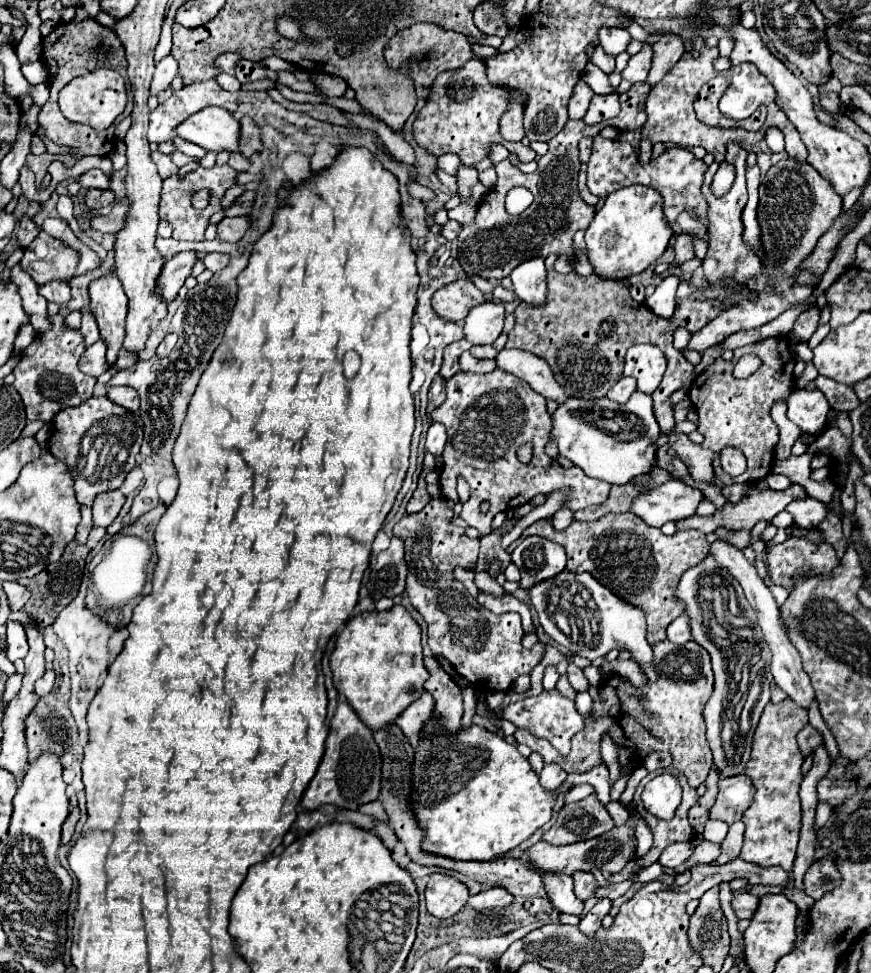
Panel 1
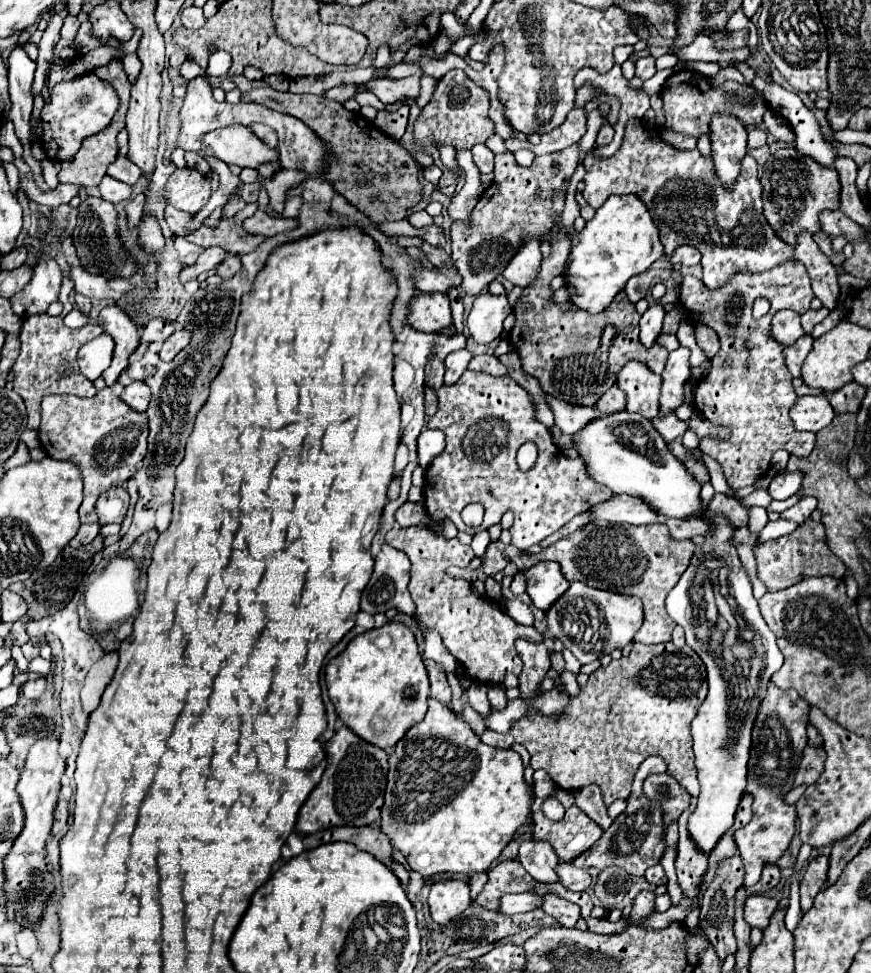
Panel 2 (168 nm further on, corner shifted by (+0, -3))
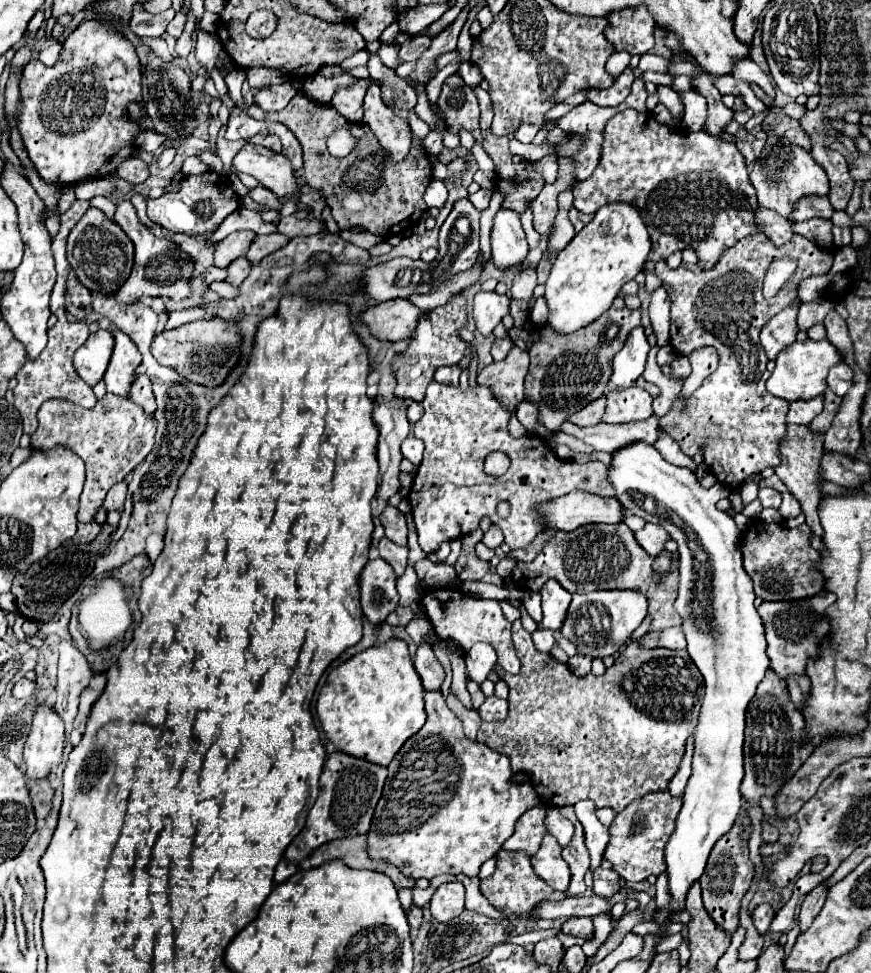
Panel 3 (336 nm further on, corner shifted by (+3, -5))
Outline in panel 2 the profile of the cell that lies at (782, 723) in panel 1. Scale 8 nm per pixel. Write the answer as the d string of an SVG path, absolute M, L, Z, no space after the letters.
M769 683L767 695L753 725L753 747L747 779L747 793L753 795L753 819L733 833L745 863L745 887L759 881L765 865L775 865L781 859L795 835L797 811L795 805L785 803L785 795L793 787L801 751L807 745L807 709L809 705L797 695L797 691L783 691L777 685Z

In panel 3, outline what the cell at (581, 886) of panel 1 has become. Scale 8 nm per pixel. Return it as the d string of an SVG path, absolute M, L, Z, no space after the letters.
M546 831L538 853L532 857L532 865L534 873L538 873L538 877L542 877L548 885L552 885L556 891L566 891L570 883L570 869L560 853L562 851L556 837Z

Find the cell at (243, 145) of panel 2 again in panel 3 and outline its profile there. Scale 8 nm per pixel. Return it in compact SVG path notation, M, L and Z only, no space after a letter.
M246 145L234 157L234 169L252 175L262 187L270 189L278 197L292 197L300 193L300 183L290 161L266 147Z

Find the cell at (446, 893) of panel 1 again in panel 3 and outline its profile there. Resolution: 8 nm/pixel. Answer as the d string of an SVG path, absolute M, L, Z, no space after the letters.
M458 881L444 883L430 901L430 913L436 921L446 923L464 911L464 885Z

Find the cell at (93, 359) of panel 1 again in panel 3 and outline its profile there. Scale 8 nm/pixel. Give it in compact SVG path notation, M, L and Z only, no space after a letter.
M96 331L88 337L88 341L76 351L74 355L74 367L76 373L94 387L106 373L110 355L114 349L114 335L110 331Z

